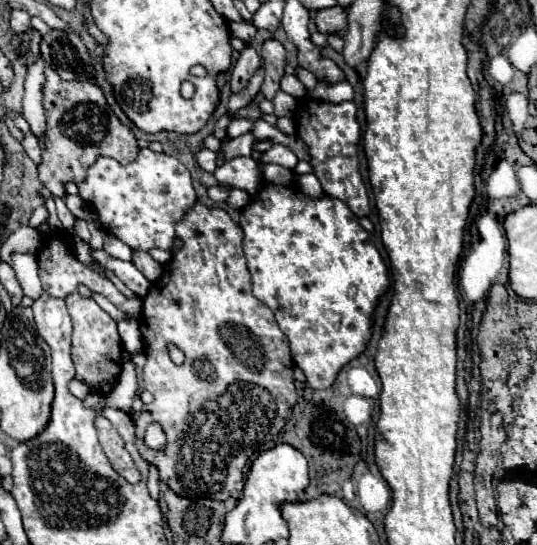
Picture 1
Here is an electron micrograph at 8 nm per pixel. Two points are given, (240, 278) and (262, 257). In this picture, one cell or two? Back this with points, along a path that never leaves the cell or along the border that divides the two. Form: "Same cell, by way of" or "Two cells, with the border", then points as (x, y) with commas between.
Two cells, with the border (239, 225), (243, 231), (243, 250), (247, 259), (248, 269), (251, 273), (254, 295), (274, 312), (276, 320)

